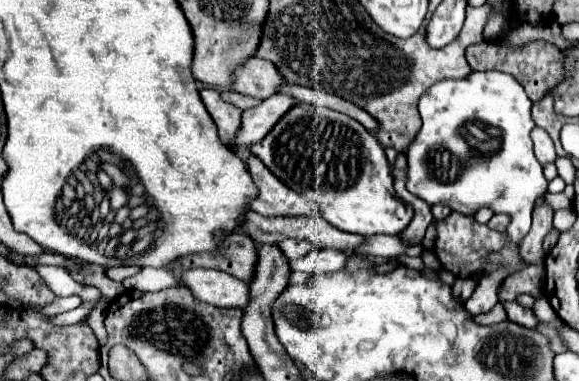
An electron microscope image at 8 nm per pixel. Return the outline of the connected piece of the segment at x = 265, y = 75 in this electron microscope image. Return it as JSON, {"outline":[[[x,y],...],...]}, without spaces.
{"outline":[[[249,57],[243,65],[235,67],[231,87],[237,93],[259,97],[259,99],[267,99],[283,83],[285,81],[279,75],[279,71],[273,67],[273,63],[269,63],[265,59]]]}

